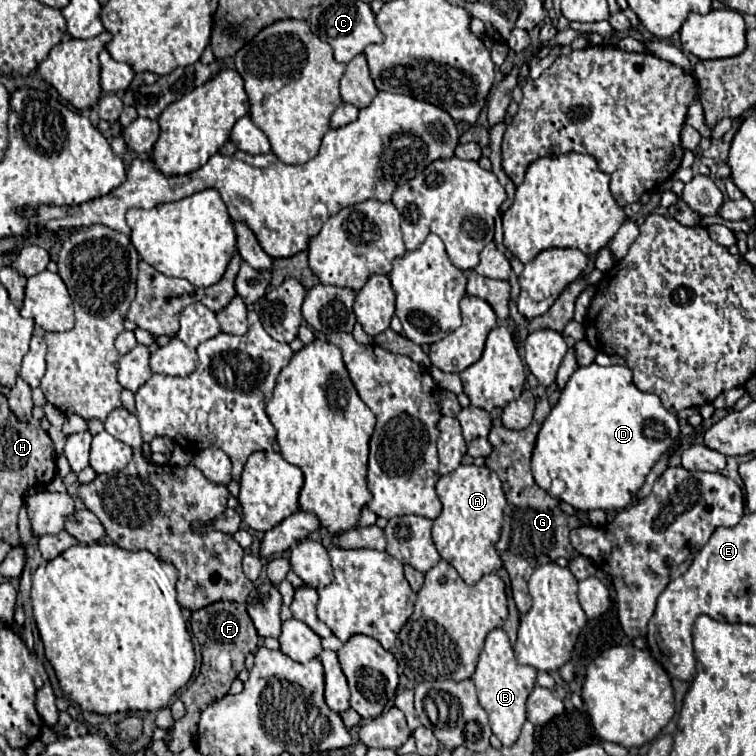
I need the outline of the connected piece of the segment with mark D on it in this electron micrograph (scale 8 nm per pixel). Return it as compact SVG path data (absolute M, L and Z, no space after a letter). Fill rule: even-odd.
M594 362L578 368L570 376L558 404L544 420L532 454L532 474L536 484L544 490L550 488L554 478L564 480L566 490L560 494L560 500L576 510L622 510L642 488L652 466L678 438L678 432L676 414L668 412L656 394L640 392L632 382L632 370L628 366L598 366Z

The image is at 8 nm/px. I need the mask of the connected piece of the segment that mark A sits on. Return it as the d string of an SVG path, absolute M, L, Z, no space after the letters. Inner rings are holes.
M460 464L454 472L440 476L436 492L444 508L442 514L434 520L432 540L440 556L458 570L462 580L466 584L476 584L484 574L496 572L502 566L502 560L494 548L500 538L506 508L502 482L488 466Z

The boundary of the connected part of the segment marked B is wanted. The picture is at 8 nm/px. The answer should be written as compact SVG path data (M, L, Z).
M496 628L486 636L486 644L480 652L472 682L478 690L478 702L488 714L492 732L500 738L504 746L512 746L520 736L522 724L526 722L526 698L536 686L536 670L532 666L518 664L512 644L502 628Z

